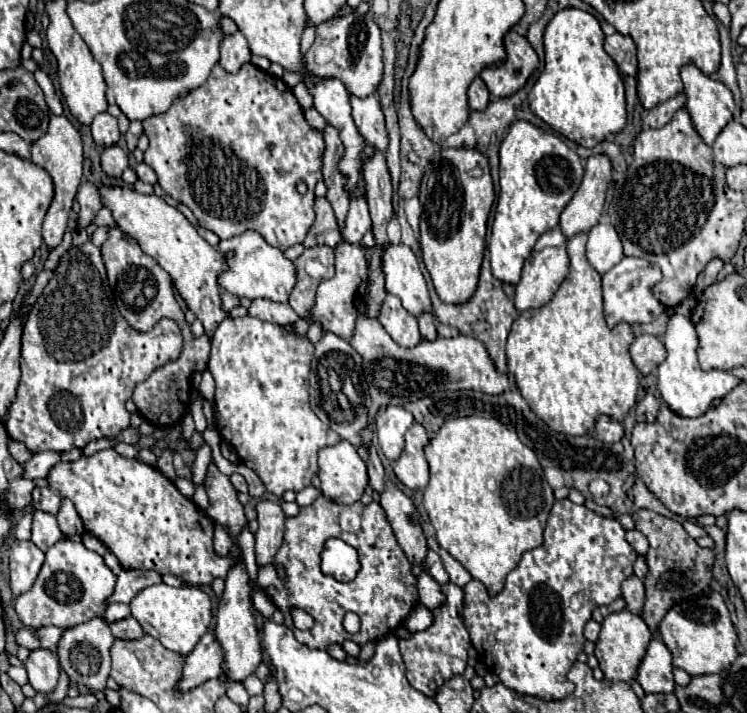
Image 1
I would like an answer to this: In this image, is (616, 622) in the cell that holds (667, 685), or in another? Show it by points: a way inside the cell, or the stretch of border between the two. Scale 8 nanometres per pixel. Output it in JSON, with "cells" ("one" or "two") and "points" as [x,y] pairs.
{"cells":"two","points":[[634,679],[637,667],[654,636]]}

